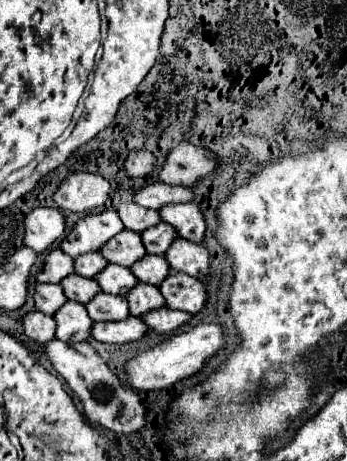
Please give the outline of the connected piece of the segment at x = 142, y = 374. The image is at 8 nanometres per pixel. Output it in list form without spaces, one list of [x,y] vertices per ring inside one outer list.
[[[202,323],[194,327],[188,333],[174,335],[172,339],[148,349],[146,353],[136,355],[126,363],[126,377],[128,387],[136,391],[158,391],[158,389],[172,389],[176,383],[196,375],[202,371],[202,367],[208,363],[210,357],[214,357],[222,347],[224,341],[224,329],[218,323]]]

